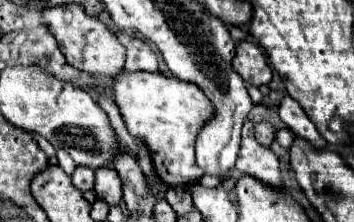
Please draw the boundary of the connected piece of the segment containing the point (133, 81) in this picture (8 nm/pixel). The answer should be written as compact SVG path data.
M123 71L115 77L113 91L115 103L129 133L139 137L151 151L153 167L159 179L169 187L199 181L203 175L195 161L195 137L201 127L213 117L213 105L209 103L205 93L195 83L145 71Z

